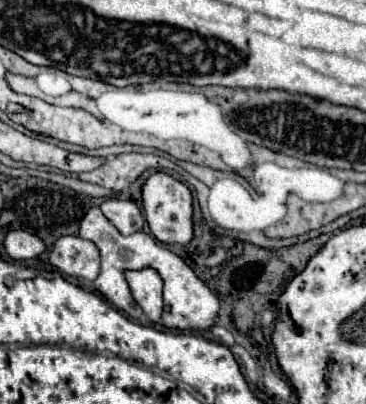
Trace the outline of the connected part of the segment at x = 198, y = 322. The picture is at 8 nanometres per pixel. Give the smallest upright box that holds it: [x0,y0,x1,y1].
[78,206,220,330]

